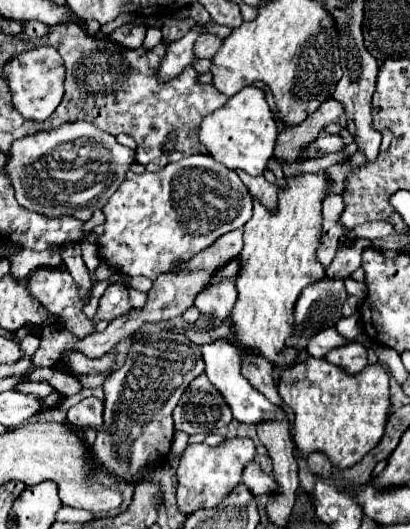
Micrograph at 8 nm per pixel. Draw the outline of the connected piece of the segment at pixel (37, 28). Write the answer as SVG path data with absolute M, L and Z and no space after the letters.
M36 20L27 21L24 23L24 29L20 35L16 35L20 41L26 41L26 39L31 39L35 37L41 37L48 32L49 27Z

